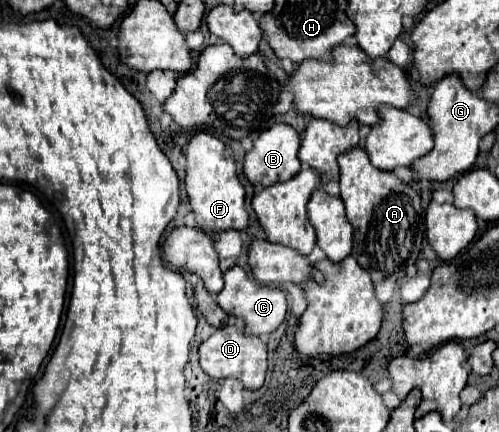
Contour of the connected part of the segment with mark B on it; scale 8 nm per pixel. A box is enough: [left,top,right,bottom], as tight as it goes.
[244,124,302,186]

